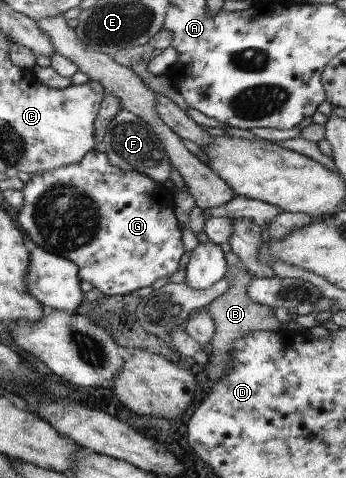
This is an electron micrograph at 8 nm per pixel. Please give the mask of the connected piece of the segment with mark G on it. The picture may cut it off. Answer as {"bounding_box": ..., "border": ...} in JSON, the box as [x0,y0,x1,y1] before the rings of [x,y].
{"bounding_box":[18,150,184,294],"border":[[[104,150],[94,151],[80,162],[38,171],[22,187],[24,205],[18,211],[18,224],[30,240],[50,254],[67,258],[79,268],[79,279],[96,286],[104,294],[130,294],[178,272],[184,252],[182,228],[174,206],[162,200],[164,188],[157,180],[136,170],[124,170],[108,159]]]}

